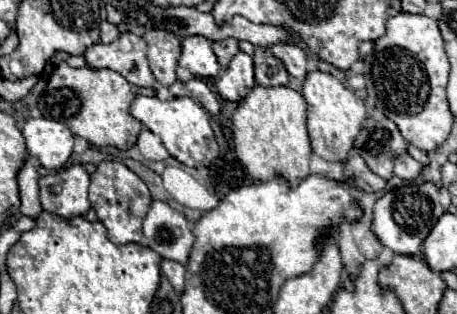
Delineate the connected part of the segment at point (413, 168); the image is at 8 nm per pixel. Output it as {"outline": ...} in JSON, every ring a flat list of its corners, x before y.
{"outline":[[403,153,403,155,397,155,395,157,395,175,405,179,405,181,411,181,419,175,421,171,421,163,415,161,409,153]]}

